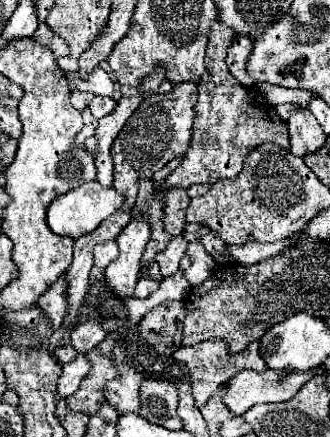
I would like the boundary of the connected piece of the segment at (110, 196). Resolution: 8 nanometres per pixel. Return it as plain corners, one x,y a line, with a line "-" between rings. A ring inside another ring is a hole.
97,180
95,182
85,182
79,188
59,196
55,202
51,202
49,212
47,212
47,224
55,234
61,236
73,236
81,238
85,234
91,234
105,218
109,218
113,212
117,212
125,202
125,196
119,194
113,186
101,186

